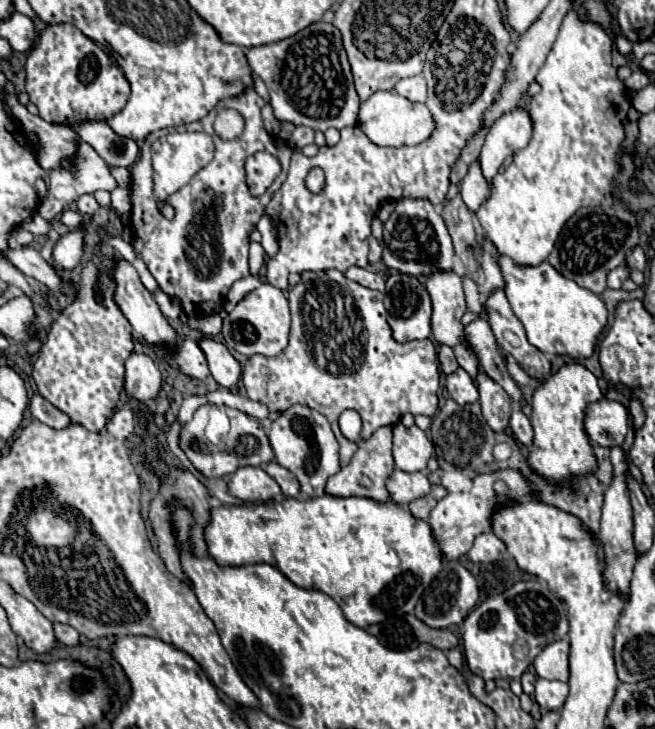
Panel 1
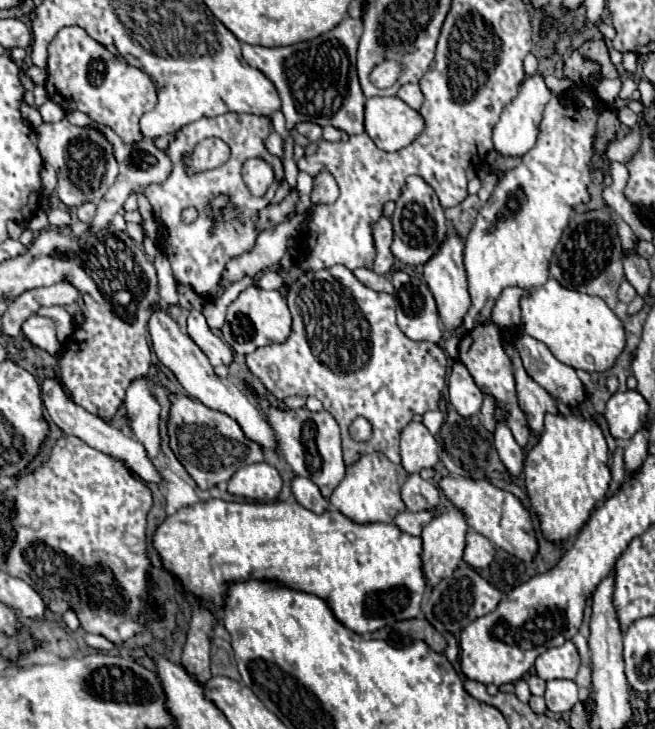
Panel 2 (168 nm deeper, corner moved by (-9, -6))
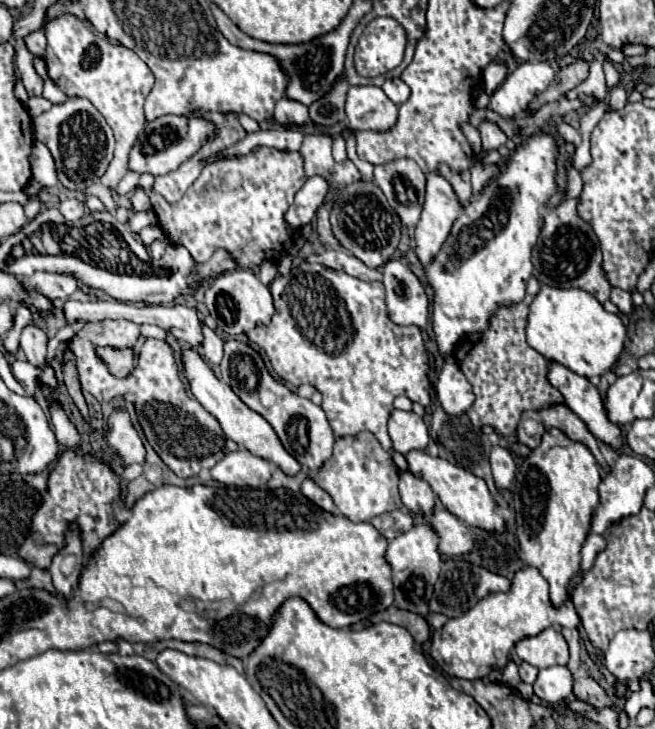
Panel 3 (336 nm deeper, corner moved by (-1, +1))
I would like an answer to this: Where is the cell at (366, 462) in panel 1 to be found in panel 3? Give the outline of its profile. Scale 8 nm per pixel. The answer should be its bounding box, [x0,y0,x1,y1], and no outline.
[316,433,402,523]

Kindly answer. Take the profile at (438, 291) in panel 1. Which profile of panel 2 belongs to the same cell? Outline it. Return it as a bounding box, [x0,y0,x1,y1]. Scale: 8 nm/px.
[424,234,470,334]

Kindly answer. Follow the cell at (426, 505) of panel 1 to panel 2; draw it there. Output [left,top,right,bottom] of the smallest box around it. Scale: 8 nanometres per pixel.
[394,510,436,536]

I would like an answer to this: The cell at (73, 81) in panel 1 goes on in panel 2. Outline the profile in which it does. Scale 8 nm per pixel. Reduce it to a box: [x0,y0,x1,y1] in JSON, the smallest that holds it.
[46,28,156,142]

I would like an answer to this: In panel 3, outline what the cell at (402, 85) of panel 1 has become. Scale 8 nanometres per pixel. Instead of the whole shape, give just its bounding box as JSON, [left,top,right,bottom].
[382,79,410,105]

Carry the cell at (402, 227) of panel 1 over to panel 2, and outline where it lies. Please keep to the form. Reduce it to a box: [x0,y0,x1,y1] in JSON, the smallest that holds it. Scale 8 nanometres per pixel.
[392,176,446,266]

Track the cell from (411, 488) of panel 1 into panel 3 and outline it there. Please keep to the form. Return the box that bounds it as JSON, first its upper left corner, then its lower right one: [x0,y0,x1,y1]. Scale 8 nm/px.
[400,473,434,517]

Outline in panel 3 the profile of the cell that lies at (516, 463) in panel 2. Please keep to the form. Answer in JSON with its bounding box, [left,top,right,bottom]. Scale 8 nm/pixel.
[490,445,516,491]

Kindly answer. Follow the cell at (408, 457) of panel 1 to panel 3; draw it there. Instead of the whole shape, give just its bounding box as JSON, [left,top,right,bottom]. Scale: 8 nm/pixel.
[388,409,430,453]

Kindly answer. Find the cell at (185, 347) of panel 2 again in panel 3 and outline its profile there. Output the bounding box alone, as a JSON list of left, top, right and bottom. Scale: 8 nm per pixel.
[184,349,302,475]

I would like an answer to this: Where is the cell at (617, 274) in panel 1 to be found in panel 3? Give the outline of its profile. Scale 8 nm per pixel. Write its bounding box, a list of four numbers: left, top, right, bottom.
[610,287,634,313]

